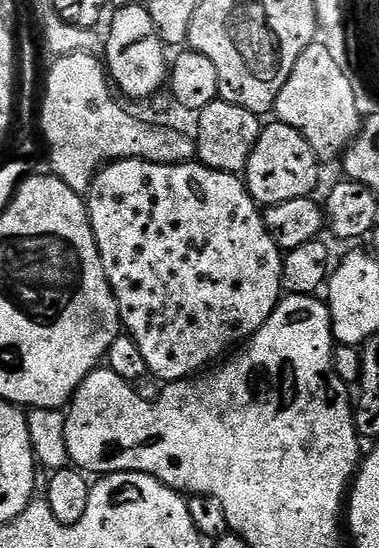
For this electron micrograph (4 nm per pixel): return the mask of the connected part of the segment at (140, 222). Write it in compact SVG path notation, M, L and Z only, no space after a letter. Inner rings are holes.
M137 159L112 161L96 173L95 178L91 181L90 189L85 194L85 200L87 214L91 220L91 230L101 255L101 263L105 267L107 282L119 308L119 320L122 328L125 330L126 336L132 337L137 343L137 347L141 347L141 356L145 358L147 372L152 378L154 376L160 377L160 382L170 383L184 380L206 370L208 366L218 362L224 356L222 353L230 345L236 344L235 346L238 346L252 337L267 322L269 315L279 304L281 294L284 292L284 254L279 246L273 243L273 239L263 222L260 206L256 205L255 200L251 198L251 193L248 191L242 176L234 173L222 173L216 169L210 169L208 165L202 163L158 165Z

